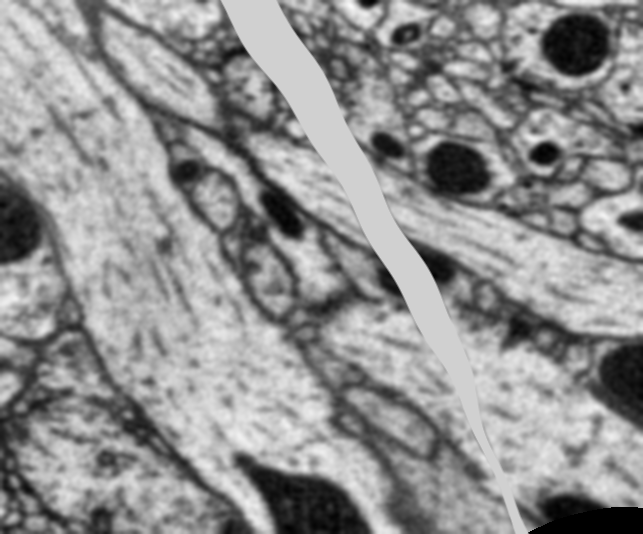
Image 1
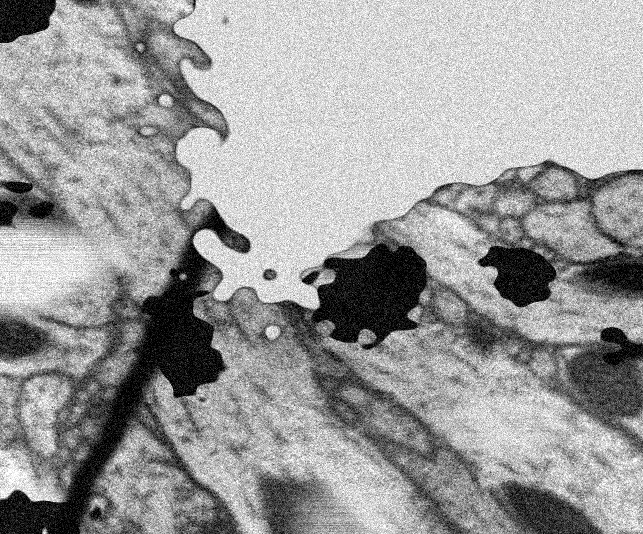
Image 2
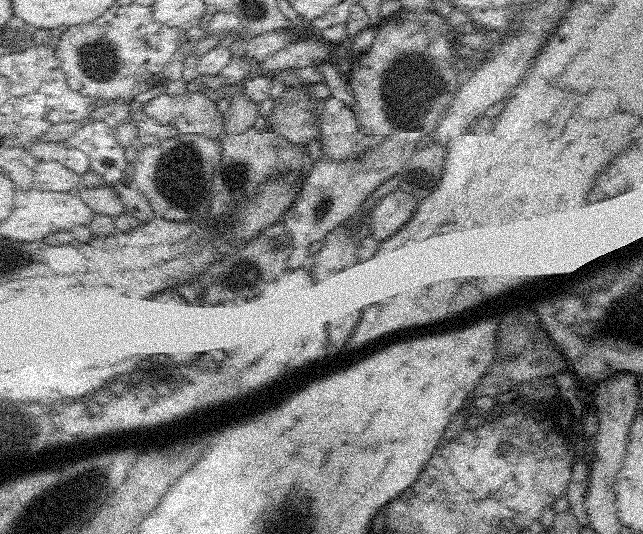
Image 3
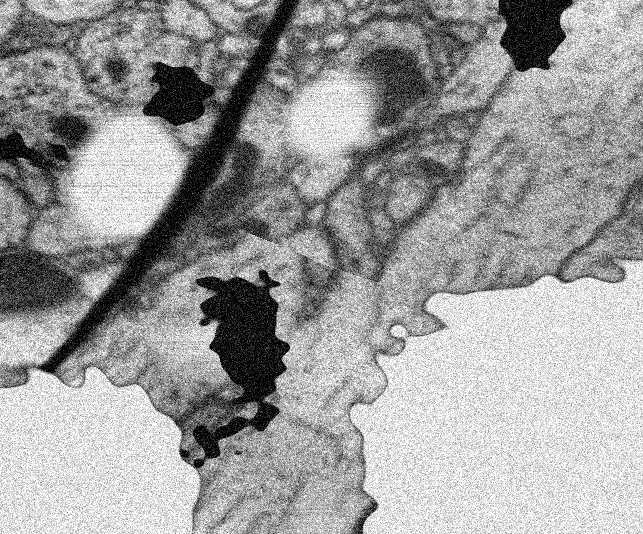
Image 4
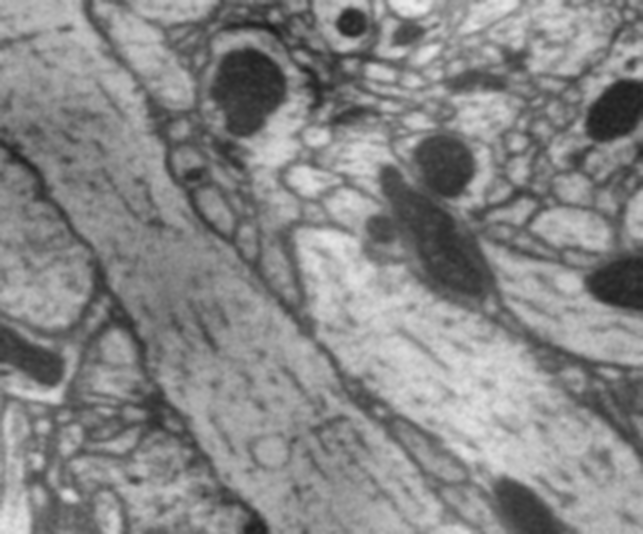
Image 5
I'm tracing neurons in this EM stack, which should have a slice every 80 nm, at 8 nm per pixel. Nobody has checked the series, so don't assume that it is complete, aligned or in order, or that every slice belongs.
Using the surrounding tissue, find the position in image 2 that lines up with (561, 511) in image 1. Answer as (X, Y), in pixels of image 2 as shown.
(538, 509)

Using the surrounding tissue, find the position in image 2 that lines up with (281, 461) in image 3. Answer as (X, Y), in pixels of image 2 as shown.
(320, 467)

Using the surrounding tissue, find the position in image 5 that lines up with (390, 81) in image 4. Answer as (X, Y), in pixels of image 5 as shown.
(247, 91)

